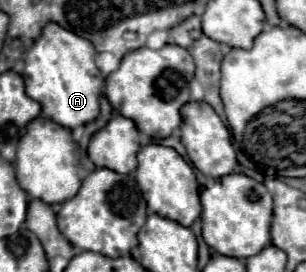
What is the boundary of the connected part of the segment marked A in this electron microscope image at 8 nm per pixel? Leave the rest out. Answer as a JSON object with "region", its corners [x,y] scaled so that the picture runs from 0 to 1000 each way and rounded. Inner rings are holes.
{"region":[[[163,81],[144,96],[131,140],[85,191],[78,301],[85,346],[137,390],[144,426],[203,456],[209,471],[255,471],[314,441],[327,419],[327,338],[340,316],[340,279],[307,235],[314,184],[301,154],[248,132],[242,118]]]}

